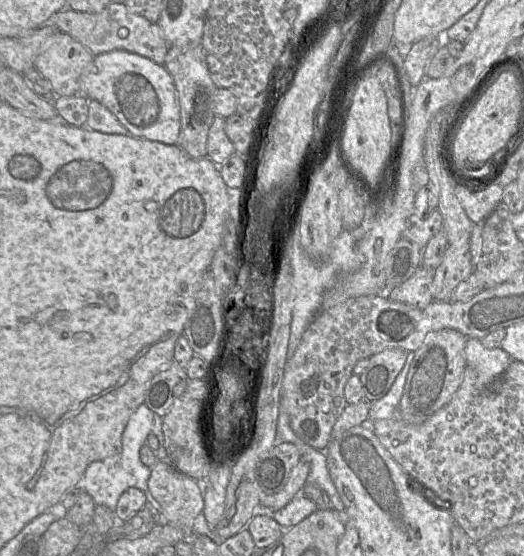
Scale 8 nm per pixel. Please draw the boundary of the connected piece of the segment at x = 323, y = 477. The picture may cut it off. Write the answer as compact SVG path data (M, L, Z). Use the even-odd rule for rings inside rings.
M300 445L298 448L301 452L301 459L310 464L307 483L314 483L320 487L328 495L333 509L342 513L343 502L330 477L325 452L308 445Z

